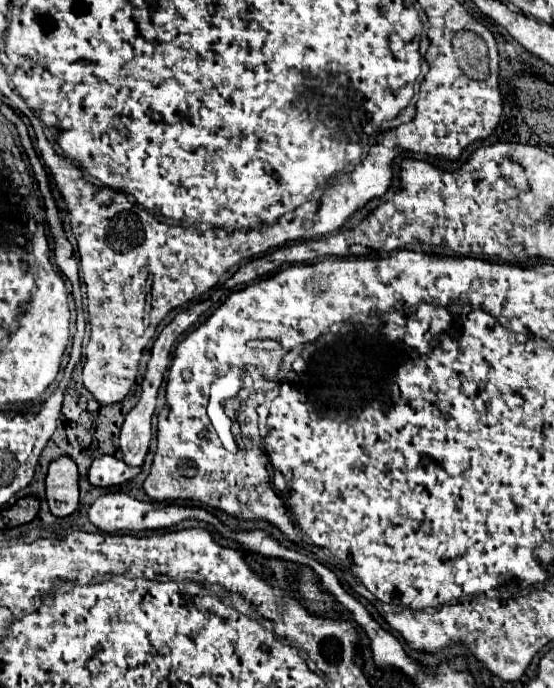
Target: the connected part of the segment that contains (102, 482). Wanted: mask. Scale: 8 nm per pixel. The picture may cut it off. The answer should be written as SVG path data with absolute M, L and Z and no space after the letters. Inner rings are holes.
M103 455L93 461L93 465L87 473L87 479L95 487L111 487L111 485L121 485L121 483L133 479L139 471L141 471L139 467L131 467L121 459Z

